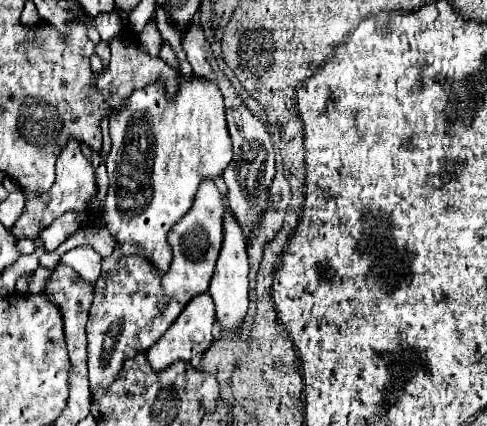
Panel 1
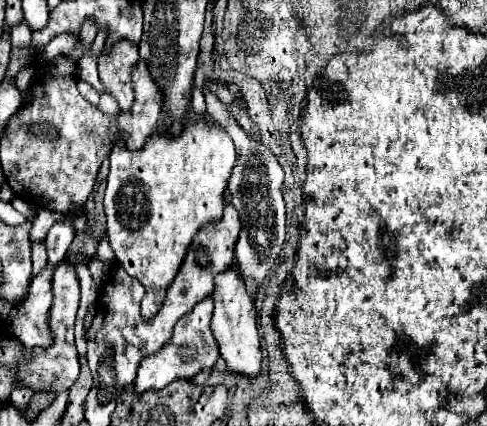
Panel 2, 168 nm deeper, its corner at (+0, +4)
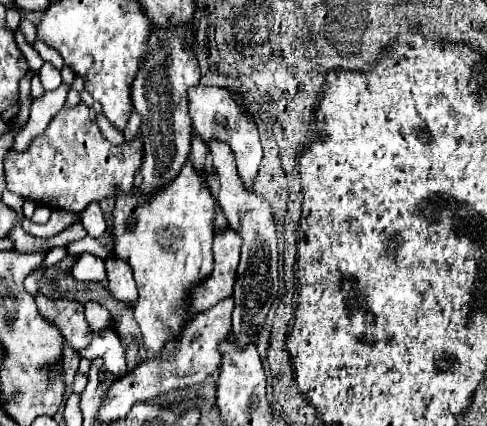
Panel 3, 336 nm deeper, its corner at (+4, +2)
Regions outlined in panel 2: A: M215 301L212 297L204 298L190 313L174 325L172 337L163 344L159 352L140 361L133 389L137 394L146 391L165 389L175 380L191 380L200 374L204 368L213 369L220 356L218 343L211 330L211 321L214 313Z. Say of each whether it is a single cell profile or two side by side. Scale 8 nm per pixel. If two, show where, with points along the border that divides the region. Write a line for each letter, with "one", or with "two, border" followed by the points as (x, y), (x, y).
A: one

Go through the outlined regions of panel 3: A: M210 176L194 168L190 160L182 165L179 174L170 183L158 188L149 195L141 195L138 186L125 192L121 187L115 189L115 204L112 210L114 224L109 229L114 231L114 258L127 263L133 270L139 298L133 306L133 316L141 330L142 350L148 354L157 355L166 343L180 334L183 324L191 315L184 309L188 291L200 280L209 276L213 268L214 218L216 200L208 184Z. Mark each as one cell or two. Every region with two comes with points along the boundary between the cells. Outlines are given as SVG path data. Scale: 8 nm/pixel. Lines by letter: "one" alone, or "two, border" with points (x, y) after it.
A: one

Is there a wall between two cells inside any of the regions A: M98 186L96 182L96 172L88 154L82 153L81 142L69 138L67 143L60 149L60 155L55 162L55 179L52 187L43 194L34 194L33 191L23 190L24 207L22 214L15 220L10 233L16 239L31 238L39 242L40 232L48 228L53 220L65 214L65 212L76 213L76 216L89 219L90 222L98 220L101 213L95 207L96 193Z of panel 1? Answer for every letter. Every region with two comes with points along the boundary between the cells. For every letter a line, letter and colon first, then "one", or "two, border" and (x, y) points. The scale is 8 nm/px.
A: one

